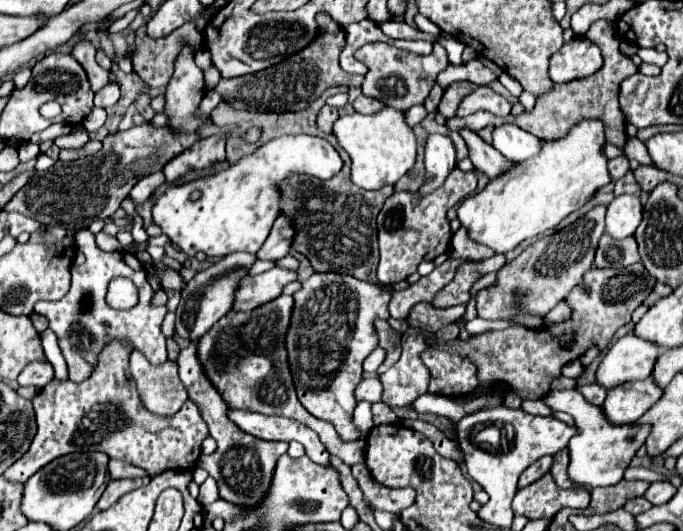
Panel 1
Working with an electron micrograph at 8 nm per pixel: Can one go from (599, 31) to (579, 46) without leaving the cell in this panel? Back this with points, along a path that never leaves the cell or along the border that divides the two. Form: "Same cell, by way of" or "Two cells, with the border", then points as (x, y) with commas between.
Two cells, with the border (553, 83), (564, 83), (591, 76), (602, 68), (604, 58), (601, 48), (586, 35)

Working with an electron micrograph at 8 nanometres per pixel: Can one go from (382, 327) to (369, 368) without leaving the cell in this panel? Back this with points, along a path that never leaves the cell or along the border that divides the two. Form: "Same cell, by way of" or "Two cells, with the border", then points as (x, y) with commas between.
Two cells, with the border (377, 375), (378, 368), (382, 365), (387, 356), (387, 350), (379, 346)

